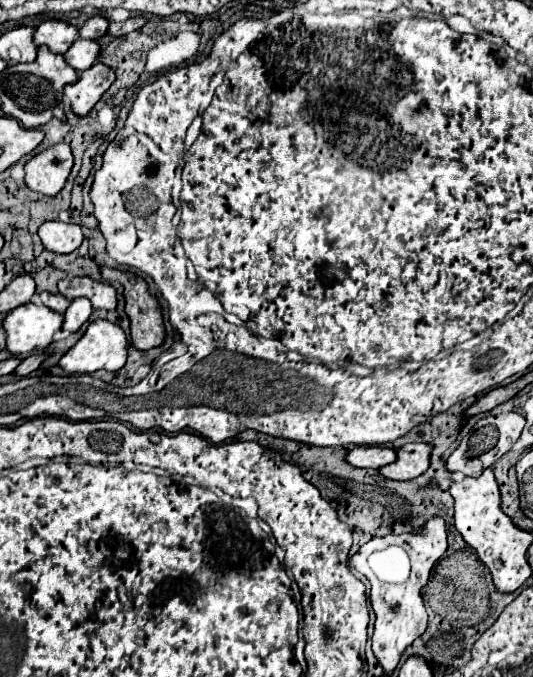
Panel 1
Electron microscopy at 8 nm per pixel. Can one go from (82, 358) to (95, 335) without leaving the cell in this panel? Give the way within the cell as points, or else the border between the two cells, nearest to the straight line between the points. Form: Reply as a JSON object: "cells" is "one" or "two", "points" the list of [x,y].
{"cells":"one","points":[[97,349]]}

